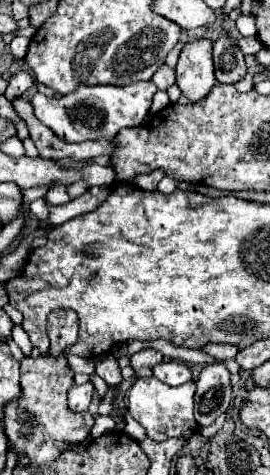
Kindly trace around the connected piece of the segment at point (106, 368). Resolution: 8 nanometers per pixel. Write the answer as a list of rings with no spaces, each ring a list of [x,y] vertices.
[[[113,354],[99,356],[95,360],[95,366],[97,366],[97,376],[101,376],[107,382],[107,386],[119,386],[123,382],[121,368],[119,368],[117,358]]]

